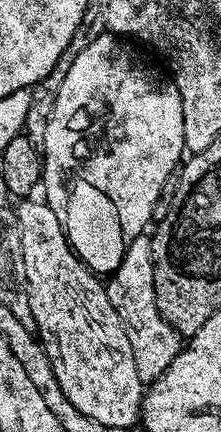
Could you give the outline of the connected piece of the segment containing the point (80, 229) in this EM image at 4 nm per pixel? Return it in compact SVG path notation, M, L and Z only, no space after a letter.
M103 34L76 54L76 62L72 62L58 87L56 106L40 145L40 188L46 191L44 202L57 212L75 254L95 274L116 271L126 247L147 231L153 206L160 198L166 180L175 175L186 147L184 110L176 86L172 82L166 81L165 84L157 80L153 70L145 68L126 44L129 43L125 39Z

